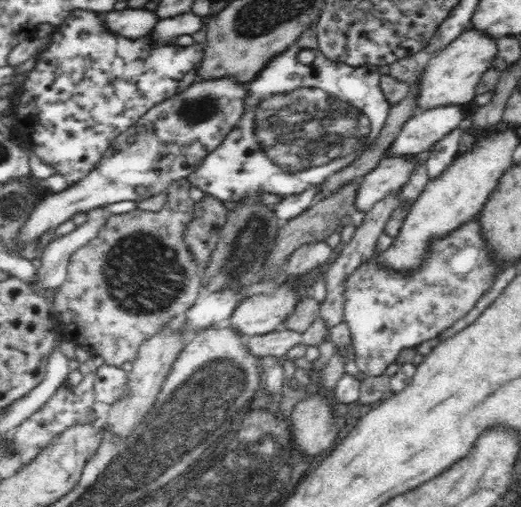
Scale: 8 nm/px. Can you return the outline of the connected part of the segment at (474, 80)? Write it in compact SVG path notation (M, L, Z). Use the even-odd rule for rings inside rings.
M469 28L447 48L431 57L424 74L418 81L420 84L419 100L417 100L419 112L447 105L465 105L473 101L477 95L475 94L477 84L482 75L492 67L493 58L498 56L496 42L491 37Z

